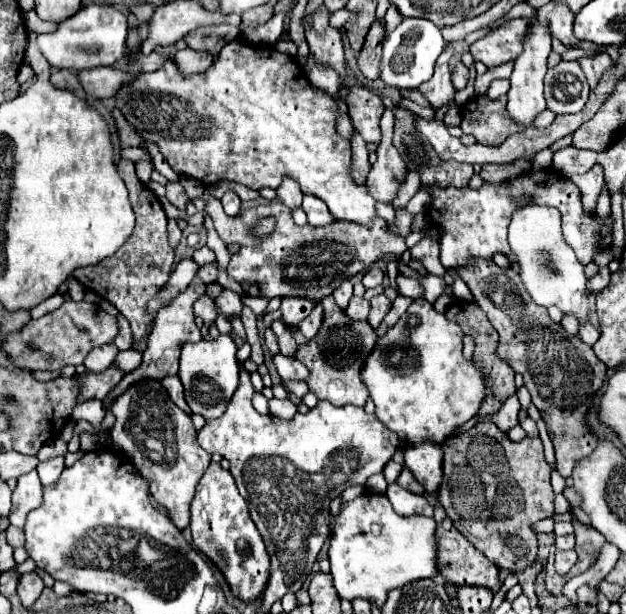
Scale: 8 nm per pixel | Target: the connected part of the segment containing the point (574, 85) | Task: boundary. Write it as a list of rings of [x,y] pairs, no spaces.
[[[560,61],[544,77],[544,97],[548,109],[560,113],[580,113],[588,101],[588,81],[576,61]]]

